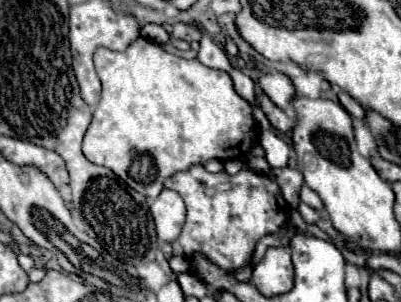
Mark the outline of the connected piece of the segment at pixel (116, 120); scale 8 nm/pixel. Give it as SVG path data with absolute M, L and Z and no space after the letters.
M137 37L121 53L99 47L93 61L103 91L83 139L83 155L91 163L115 171L115 175L135 187L141 195L155 199L163 191L163 181L173 173L187 171L193 165L203 165L209 159L227 161L247 157L253 149L257 141L257 121L253 117L253 109L237 95L233 81L225 71L205 67L197 59L181 59L145 37Z

